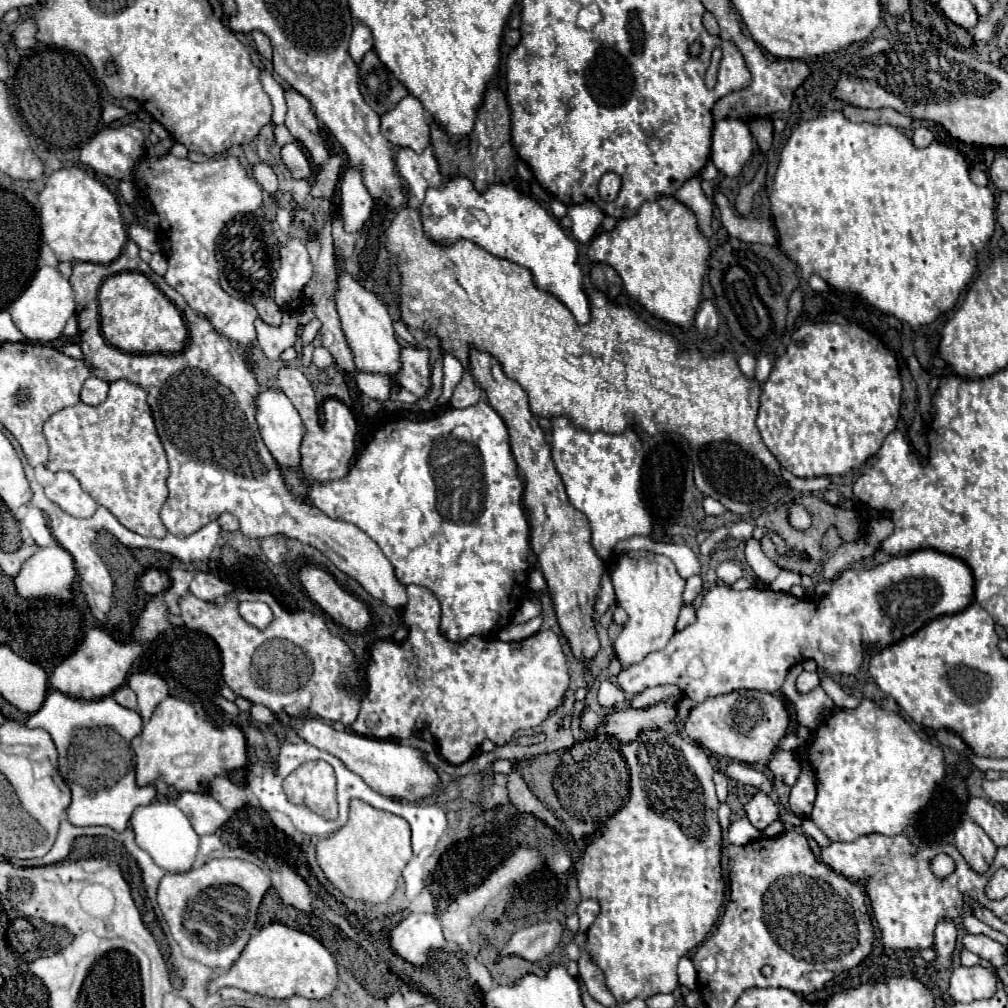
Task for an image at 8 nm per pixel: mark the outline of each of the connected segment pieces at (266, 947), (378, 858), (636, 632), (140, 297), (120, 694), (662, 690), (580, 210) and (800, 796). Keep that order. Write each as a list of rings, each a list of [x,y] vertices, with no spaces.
[[[270,923],[250,937],[248,945],[226,973],[210,981],[208,993],[216,993],[222,987],[234,987],[252,995],[266,995],[272,999],[288,999],[292,995],[300,995],[306,999],[324,999],[336,989],[340,969],[344,967],[336,967],[330,951],[312,935],[290,929],[282,923]]]
[[[350,801],[350,813],[344,827],[316,843],[316,861],[330,885],[350,899],[362,903],[386,903],[398,887],[398,879],[412,859],[410,827],[392,813],[378,811],[364,801]]]
[[[648,551],[620,553],[610,571],[610,577],[616,591],[616,601],[628,613],[628,623],[614,643],[614,653],[622,665],[628,667],[628,663],[638,663],[644,655],[660,651],[668,645],[676,633],[674,625],[682,607],[686,581],[678,575],[670,557]]]
[[[118,273],[100,287],[100,325],[106,341],[126,353],[176,353],[188,333],[178,309],[142,273]]]
[[[128,685],[118,687],[118,689],[112,693],[112,697],[114,697],[122,707],[126,707],[126,709],[136,709],[136,707],[138,707],[138,703],[136,703],[136,693],[134,693]]]
[[[664,685],[664,687],[648,687],[646,691],[642,691],[640,695],[632,697],[630,699],[630,707],[632,709],[644,709],[648,705],[654,705],[658,703],[660,699],[666,699],[668,695],[676,695],[680,693],[678,687],[672,687],[672,685]]]
[[[592,201],[582,205],[570,205],[568,217],[572,221],[572,235],[580,243],[588,243],[600,229],[600,223],[604,219],[604,213],[600,207]]]
[[[800,757],[800,775],[798,781],[792,785],[790,811],[798,817],[810,817],[814,799],[816,799],[816,783],[812,779],[812,769],[808,767],[808,761]]]

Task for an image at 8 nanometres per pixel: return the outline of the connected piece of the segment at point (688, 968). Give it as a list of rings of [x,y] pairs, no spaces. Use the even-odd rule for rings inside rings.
[[[688,957],[680,959],[680,963],[678,963],[678,975],[680,975],[680,985],[688,987],[690,991],[694,991],[698,987],[696,985],[696,969],[694,969],[694,963]]]

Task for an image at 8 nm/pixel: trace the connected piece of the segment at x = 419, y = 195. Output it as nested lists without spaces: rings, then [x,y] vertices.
[[[400,149],[396,155],[396,167],[408,185],[408,205],[412,209],[418,209],[422,205],[426,189],[440,187],[442,183],[432,149],[424,149],[420,155],[412,149]]]

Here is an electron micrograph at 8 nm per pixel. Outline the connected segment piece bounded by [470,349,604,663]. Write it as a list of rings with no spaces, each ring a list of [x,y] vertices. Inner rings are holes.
[[[470,349],[470,369],[478,385],[484,389],[488,403],[508,427],[512,457],[520,475],[524,477],[524,509],[530,521],[530,545],[538,557],[540,571],[554,601],[558,625],[574,657],[586,663],[600,649],[600,641],[594,629],[594,603],[600,591],[600,577],[604,573],[604,563],[590,545],[588,519],[568,503],[564,483],[552,461],[552,449],[528,407],[528,395],[524,389],[516,381],[508,379],[500,363],[488,353]]]

